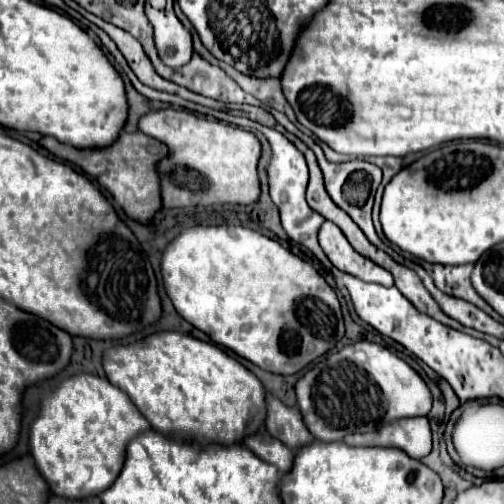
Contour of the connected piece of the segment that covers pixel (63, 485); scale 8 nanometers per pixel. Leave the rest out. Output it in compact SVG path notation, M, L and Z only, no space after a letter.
M78 374L64 380L54 392L44 394L42 410L32 422L32 456L56 496L88 498L108 490L118 478L126 446L132 438L150 430L150 422L132 404L126 392L106 378Z

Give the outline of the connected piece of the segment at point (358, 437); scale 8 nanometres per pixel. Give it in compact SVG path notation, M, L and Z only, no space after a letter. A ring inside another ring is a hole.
M400 418L394 420L394 424L386 424L376 432L370 434L350 434L344 438L344 442L348 446L382 446L382 448L398 448L404 450L410 458L424 458L430 454L432 450L432 430L430 430L430 422L428 418Z

